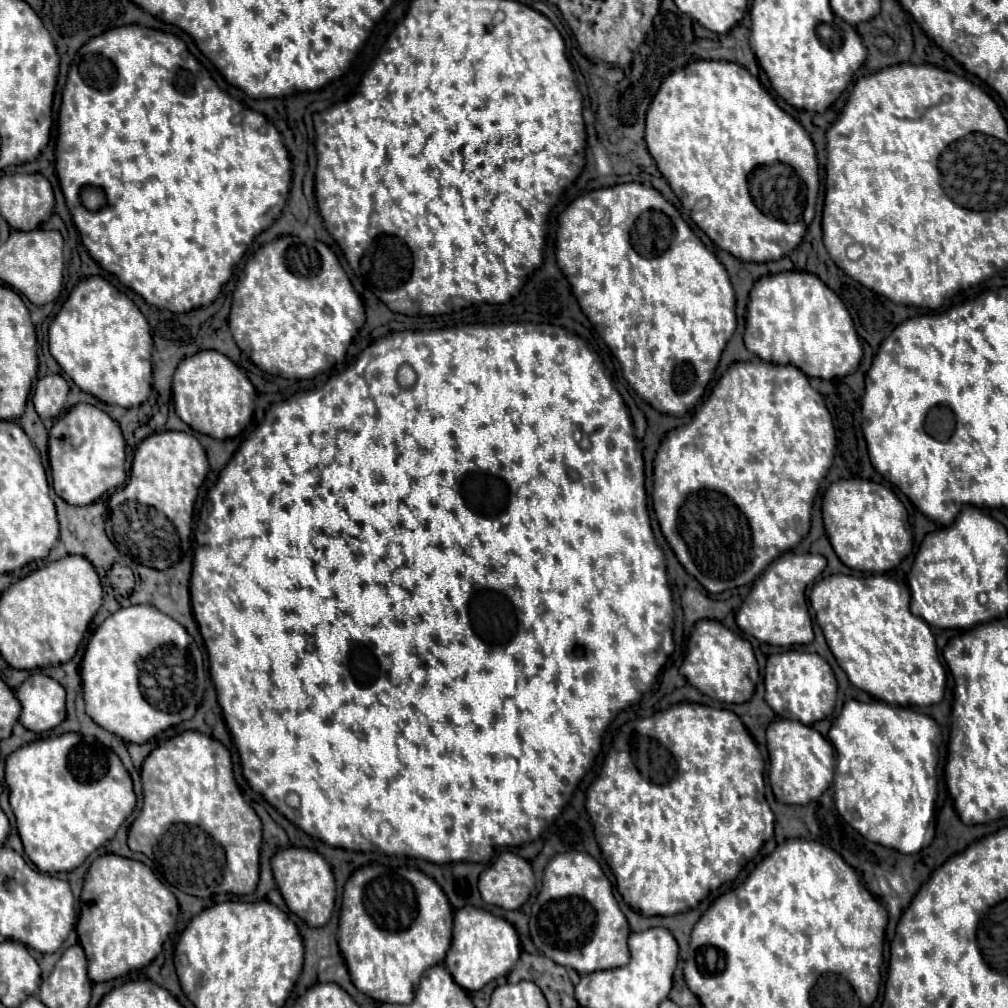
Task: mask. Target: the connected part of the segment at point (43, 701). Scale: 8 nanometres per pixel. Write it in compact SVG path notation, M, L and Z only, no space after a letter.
M35 671L15 689L23 711L19 723L33 733L55 729L65 719L65 689L51 677Z

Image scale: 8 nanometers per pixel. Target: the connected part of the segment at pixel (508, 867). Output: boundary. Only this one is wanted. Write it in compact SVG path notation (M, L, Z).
M501 853L479 877L479 891L485 903L497 905L503 911L519 909L535 887L529 861L515 853Z

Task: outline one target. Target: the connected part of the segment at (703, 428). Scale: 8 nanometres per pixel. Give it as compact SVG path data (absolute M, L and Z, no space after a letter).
M733 363L693 421L669 431L655 455L653 509L685 571L709 593L721 593L751 583L771 559L797 547L809 533L813 499L833 463L833 451L831 415L805 373L793 365Z

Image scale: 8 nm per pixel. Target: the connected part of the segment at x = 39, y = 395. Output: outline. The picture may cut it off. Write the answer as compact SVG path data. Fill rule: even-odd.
M47 375L37 381L33 393L33 405L41 419L59 417L65 401L67 401L69 385L61 375Z

